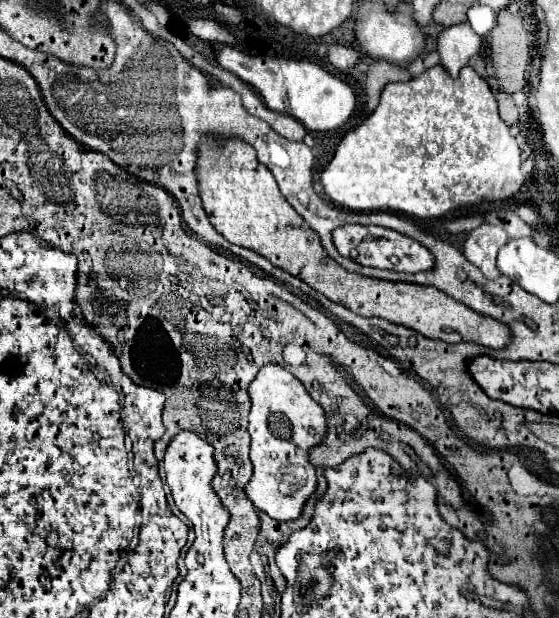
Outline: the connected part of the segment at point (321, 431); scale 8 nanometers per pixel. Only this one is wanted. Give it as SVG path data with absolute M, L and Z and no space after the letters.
M279 364L259 368L255 380L247 386L251 398L249 434L253 476L245 486L247 498L257 510L267 512L275 520L295 520L305 500L315 492L315 468L309 464L309 448L325 436L325 412L307 394L305 386Z

